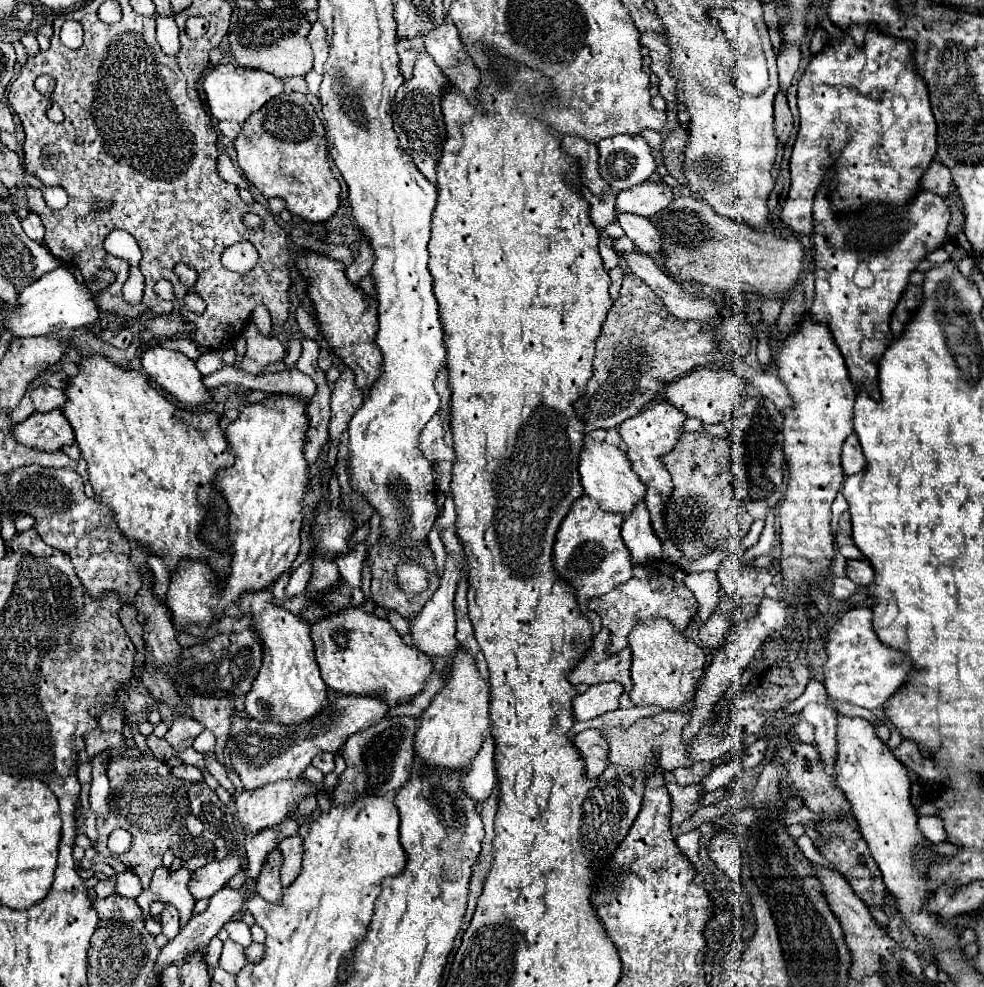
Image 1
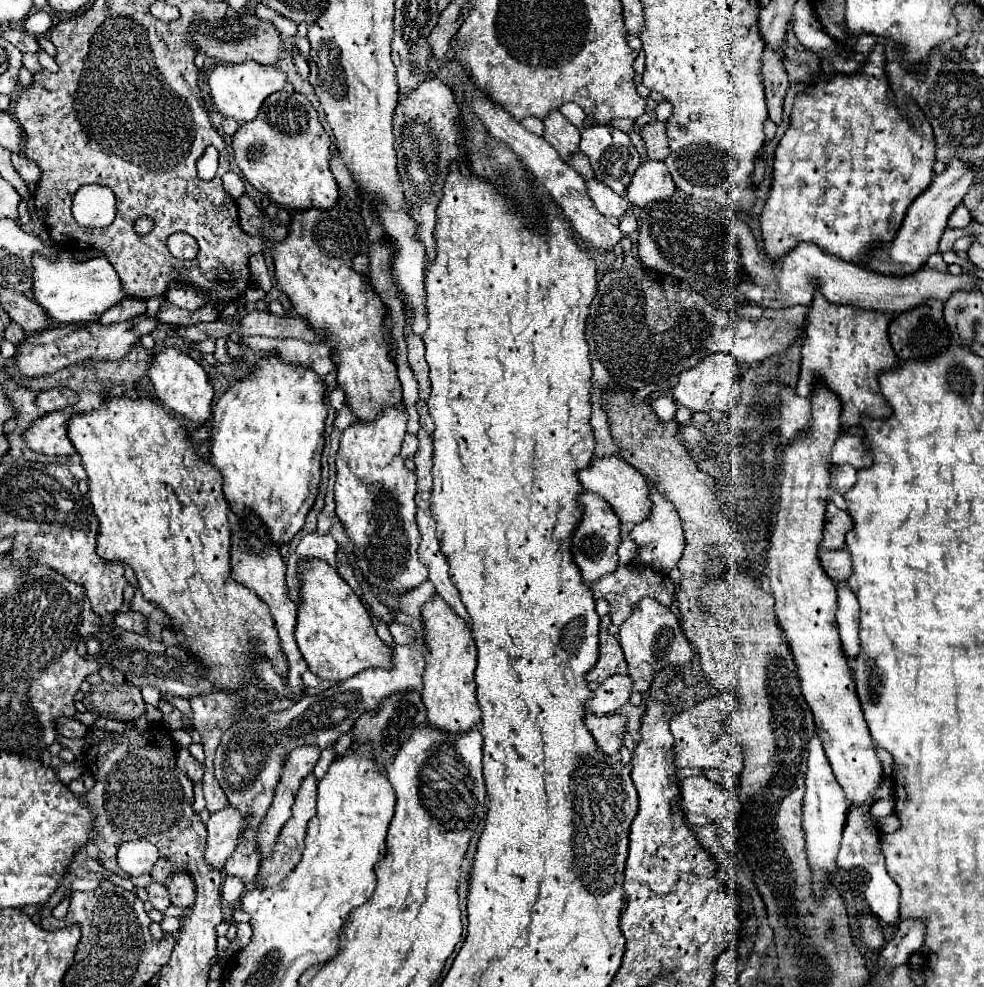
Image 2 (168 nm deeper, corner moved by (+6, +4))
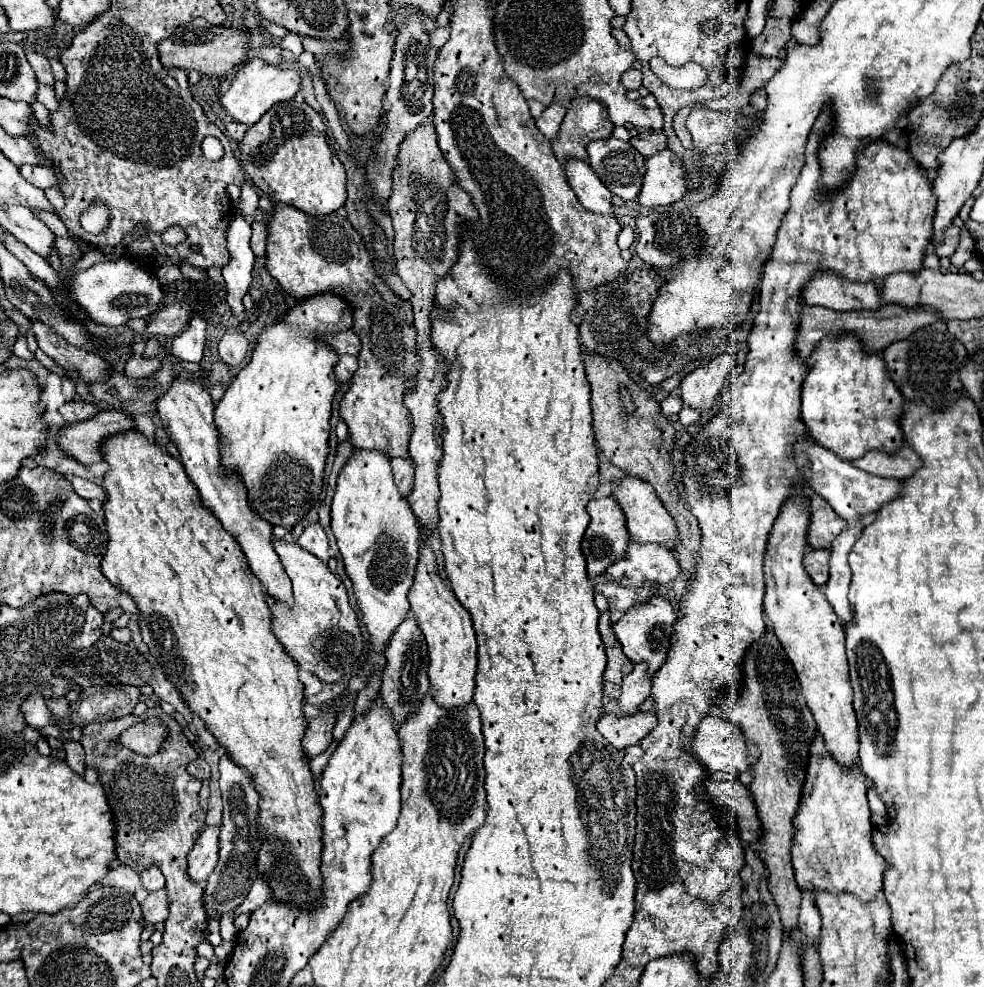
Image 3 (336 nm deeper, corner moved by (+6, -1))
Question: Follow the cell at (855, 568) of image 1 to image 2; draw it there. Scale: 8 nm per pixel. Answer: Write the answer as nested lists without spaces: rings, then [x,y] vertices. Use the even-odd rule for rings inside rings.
[[[823,550],[819,556],[825,572],[829,574],[829,578],[833,580],[847,580],[853,574],[853,562],[851,562],[851,554],[847,550],[839,550],[839,552],[829,552]]]

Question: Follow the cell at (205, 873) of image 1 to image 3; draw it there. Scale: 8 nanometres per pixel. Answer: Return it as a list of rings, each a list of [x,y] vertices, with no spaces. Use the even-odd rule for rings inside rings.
[[[153,891],[141,901],[141,911],[143,911],[143,923],[145,925],[157,925],[163,923],[167,917],[167,893]]]

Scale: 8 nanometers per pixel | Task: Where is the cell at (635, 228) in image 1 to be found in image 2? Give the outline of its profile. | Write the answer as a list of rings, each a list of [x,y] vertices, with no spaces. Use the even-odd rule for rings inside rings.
[[[597,180],[587,182],[587,194],[591,196],[597,210],[603,216],[615,216],[615,218],[621,220],[627,214],[627,210],[631,208],[627,198],[617,196],[615,192],[611,192],[611,188],[607,188],[605,184],[599,184]]]

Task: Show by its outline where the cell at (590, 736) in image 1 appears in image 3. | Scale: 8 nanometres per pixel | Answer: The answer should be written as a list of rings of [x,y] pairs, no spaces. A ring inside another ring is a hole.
[[[637,711],[633,715],[603,715],[597,729],[617,749],[637,745],[653,727],[657,717],[653,711]]]

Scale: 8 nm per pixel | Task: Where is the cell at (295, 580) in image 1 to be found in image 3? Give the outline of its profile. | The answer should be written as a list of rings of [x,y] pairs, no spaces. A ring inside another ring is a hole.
[[[311,523],[303,529],[301,537],[297,539],[297,543],[307,549],[309,553],[313,553],[317,559],[321,559],[323,563],[329,561],[329,541],[327,541],[327,535],[323,531],[323,527],[319,523]]]

